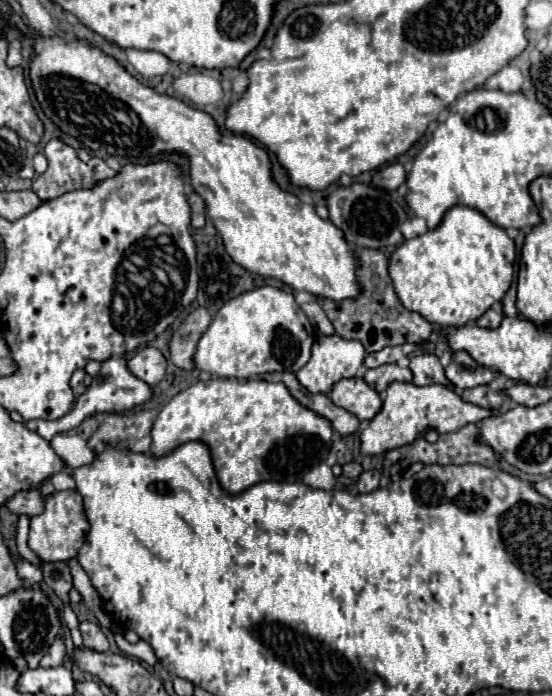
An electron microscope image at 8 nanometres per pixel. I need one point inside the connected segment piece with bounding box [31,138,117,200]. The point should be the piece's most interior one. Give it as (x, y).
(66, 172)

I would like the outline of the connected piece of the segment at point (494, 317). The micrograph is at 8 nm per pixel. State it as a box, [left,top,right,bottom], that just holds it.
[477,306,503,328]

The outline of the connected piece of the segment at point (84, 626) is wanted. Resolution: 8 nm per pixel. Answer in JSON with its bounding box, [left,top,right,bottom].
[79,622,109,652]

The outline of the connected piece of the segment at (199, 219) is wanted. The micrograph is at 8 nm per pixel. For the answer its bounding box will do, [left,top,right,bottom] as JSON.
[187,192,205,228]

